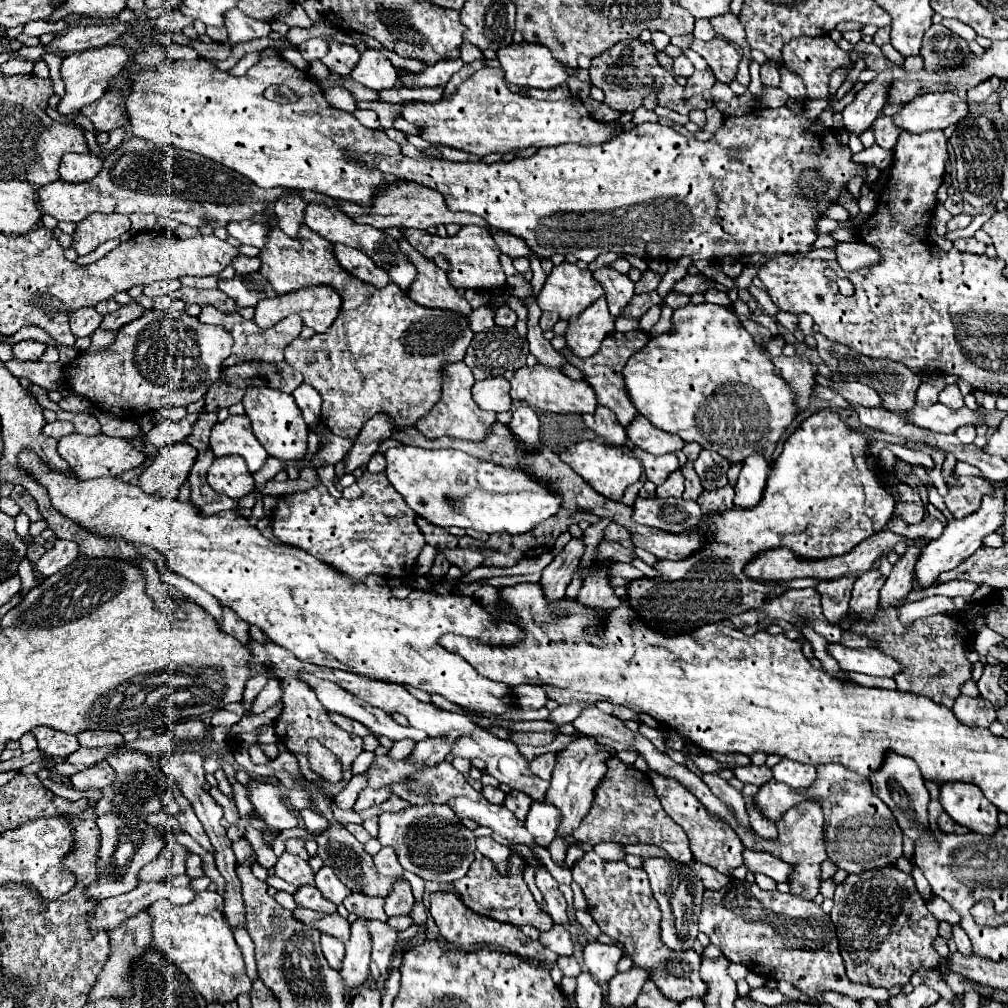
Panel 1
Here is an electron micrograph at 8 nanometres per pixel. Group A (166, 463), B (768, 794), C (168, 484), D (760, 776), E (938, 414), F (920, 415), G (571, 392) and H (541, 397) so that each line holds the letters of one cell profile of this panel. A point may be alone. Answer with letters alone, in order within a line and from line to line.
A C
B
D
E F
G H

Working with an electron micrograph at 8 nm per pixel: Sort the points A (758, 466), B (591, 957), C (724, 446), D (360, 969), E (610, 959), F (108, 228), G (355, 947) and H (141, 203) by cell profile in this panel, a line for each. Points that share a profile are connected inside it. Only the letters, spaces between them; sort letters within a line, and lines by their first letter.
A
B E
C
D G
F
H

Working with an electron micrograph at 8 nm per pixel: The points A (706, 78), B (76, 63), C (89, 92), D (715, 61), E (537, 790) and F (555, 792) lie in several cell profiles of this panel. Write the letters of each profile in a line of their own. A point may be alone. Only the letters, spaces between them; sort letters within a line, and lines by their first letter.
A
B C
D
E
F

